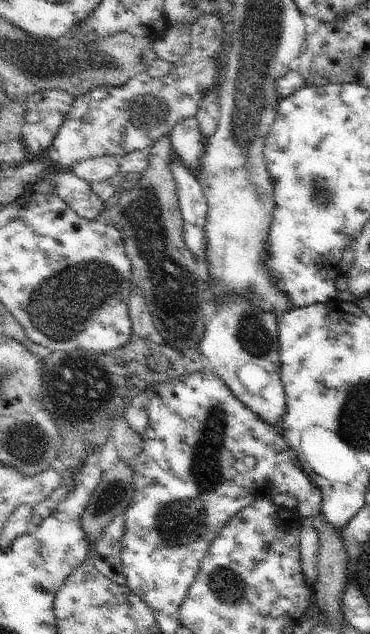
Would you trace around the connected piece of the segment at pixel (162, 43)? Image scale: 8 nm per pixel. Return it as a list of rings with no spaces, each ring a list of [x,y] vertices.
[[[189,22],[183,26],[171,27],[165,38],[155,42],[155,52],[159,59],[166,59],[175,64],[185,58],[191,52],[191,48],[192,26],[189,26]]]

